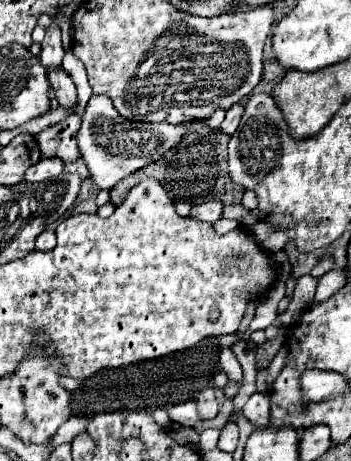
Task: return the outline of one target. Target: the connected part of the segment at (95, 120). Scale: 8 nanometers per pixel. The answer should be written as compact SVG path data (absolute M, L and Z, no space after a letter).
M91 96L85 112L81 116L81 128L77 132L77 144L81 158L85 160L91 180L99 188L113 188L121 178L133 174L135 170L155 162L167 150L179 144L179 138L185 134L185 124L145 124L145 122L119 122L119 112L113 108L111 98Z

